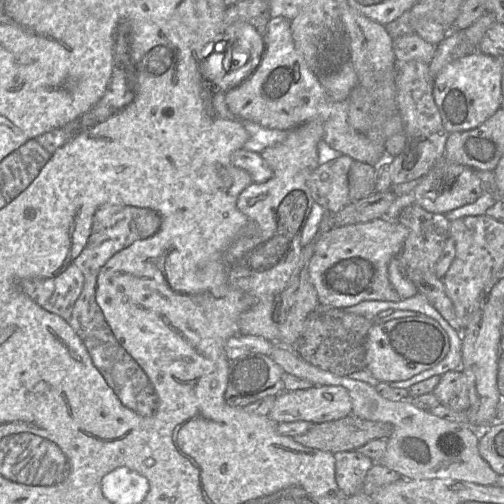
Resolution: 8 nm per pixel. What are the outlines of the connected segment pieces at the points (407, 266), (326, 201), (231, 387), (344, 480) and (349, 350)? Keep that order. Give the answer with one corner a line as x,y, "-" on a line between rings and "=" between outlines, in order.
416,203
405,207
400,212
398,221
409,231
401,253
394,257
398,259
402,272
415,284
418,293
423,295
456,331
462,332
454,305
445,292
443,280
437,277
435,271
436,263
450,236
451,222
444,214
428,212
=
345,154
319,165
309,176
307,186
314,202
331,213
341,210
349,200
348,173
354,160
=
247,354
229,360
226,403
243,407
266,396
277,396
284,389
283,369
264,354
=
357,450
334,454
335,479
341,493
347,497
361,491
367,471
373,461
=
318,304
308,315
293,348
306,362
337,376
348,376
366,368
366,342
373,321
343,309

